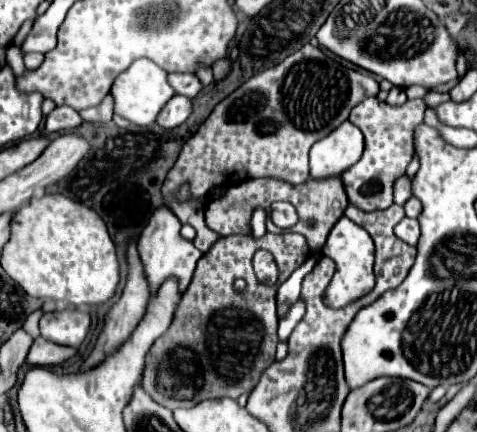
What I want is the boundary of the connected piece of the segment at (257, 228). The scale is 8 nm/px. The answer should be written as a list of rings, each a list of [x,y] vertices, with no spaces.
[[[256,207],[254,213],[258,213],[258,215],[252,217],[252,233],[254,233],[256,237],[262,237],[262,235],[266,233],[266,215],[260,215],[260,213],[264,213],[264,209]]]

